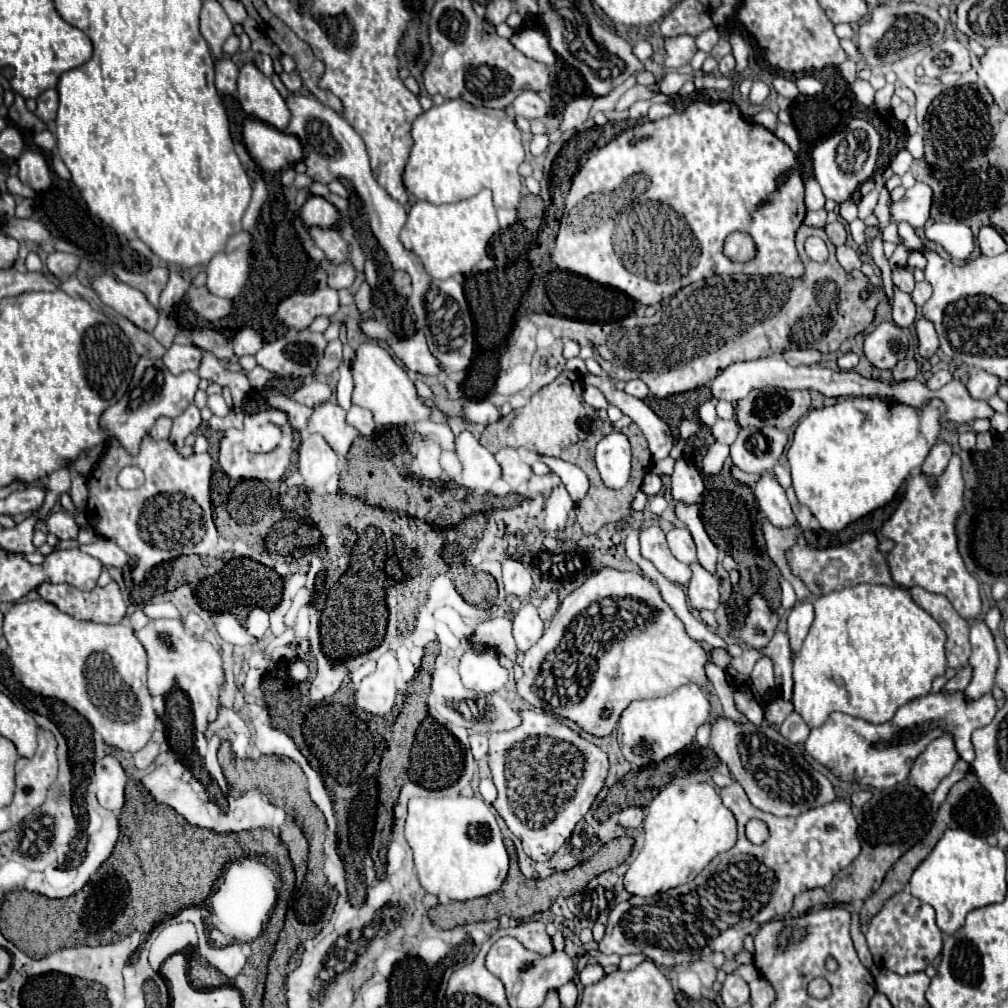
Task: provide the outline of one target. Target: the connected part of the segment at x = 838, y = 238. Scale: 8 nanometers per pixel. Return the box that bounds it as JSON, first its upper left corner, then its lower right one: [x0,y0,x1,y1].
[825,221,847,247]

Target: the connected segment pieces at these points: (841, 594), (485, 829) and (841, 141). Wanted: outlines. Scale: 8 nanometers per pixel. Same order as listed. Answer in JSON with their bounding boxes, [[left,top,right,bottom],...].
[[793,585,945,727],[405,797,509,901],[811,119,881,203]]

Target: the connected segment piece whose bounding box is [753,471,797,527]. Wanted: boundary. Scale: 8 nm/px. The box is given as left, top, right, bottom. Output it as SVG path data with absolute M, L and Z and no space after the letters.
M765 471L759 477L759 481L753 487L753 493L755 493L755 501L759 503L761 511L773 525L793 527L797 523L791 511L791 505L785 497L785 489L779 485L773 471Z

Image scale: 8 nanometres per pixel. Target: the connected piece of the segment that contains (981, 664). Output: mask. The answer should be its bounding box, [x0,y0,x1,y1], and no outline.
[963,621,999,701]

